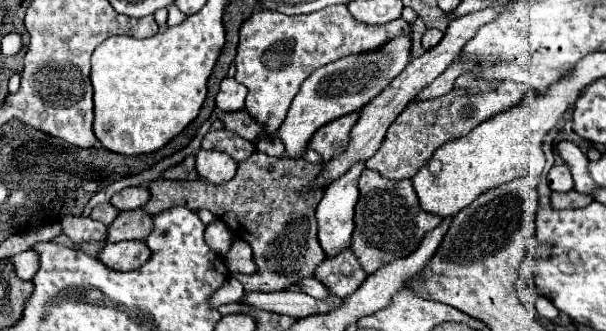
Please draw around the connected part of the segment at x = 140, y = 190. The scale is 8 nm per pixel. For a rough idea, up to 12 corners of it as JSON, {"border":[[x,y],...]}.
{"border":[[128,187],[112,197],[120,211],[140,209],[150,199],[148,187]]}

